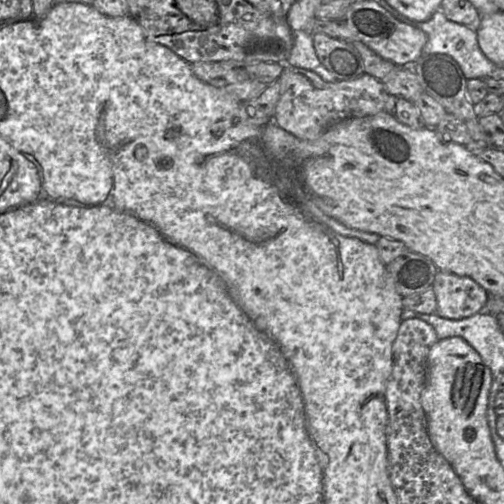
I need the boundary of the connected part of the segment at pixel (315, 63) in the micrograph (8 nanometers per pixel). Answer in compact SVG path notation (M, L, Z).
M308 31L294 32L293 47L285 63L288 66L311 70L326 82L338 81L318 59L313 45L313 34Z

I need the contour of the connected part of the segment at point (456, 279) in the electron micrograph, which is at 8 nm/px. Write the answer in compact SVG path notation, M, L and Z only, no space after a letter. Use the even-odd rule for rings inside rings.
M438 270L432 289L436 295L436 314L459 320L484 311L489 299L488 292L467 276Z

